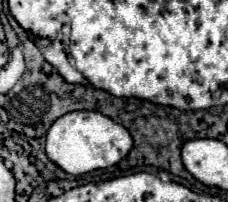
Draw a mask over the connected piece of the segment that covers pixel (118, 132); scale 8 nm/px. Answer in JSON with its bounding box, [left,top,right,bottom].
[46,111,132,175]

